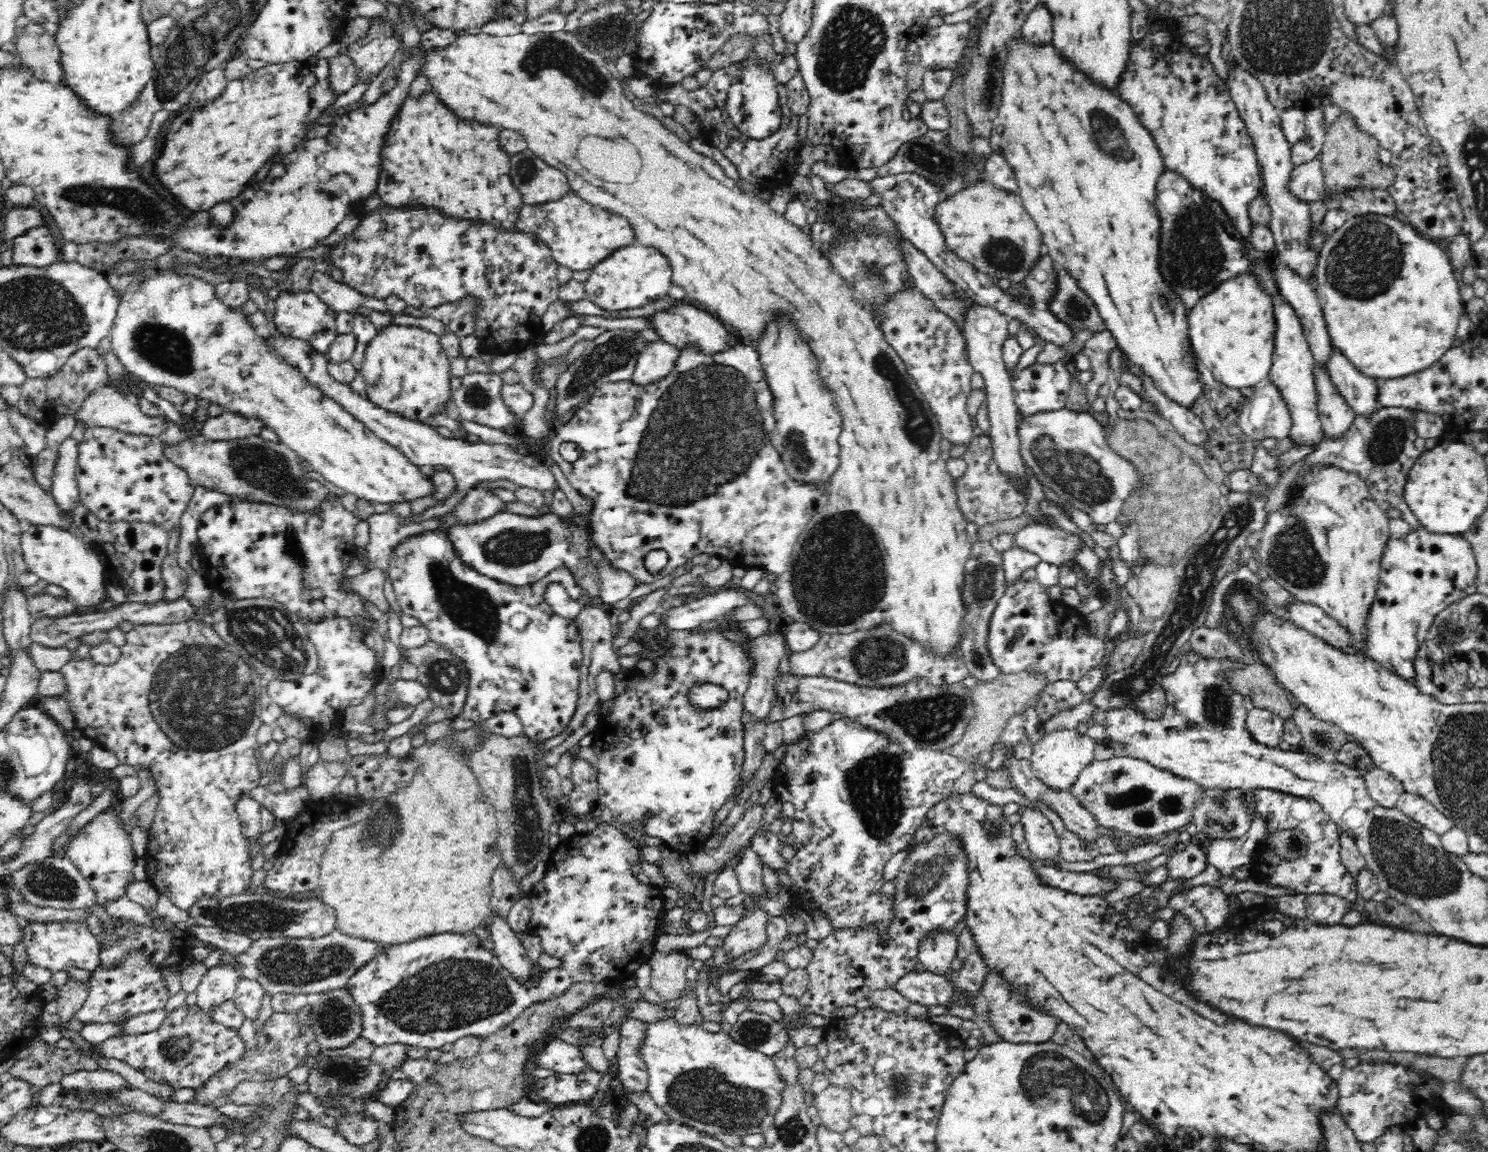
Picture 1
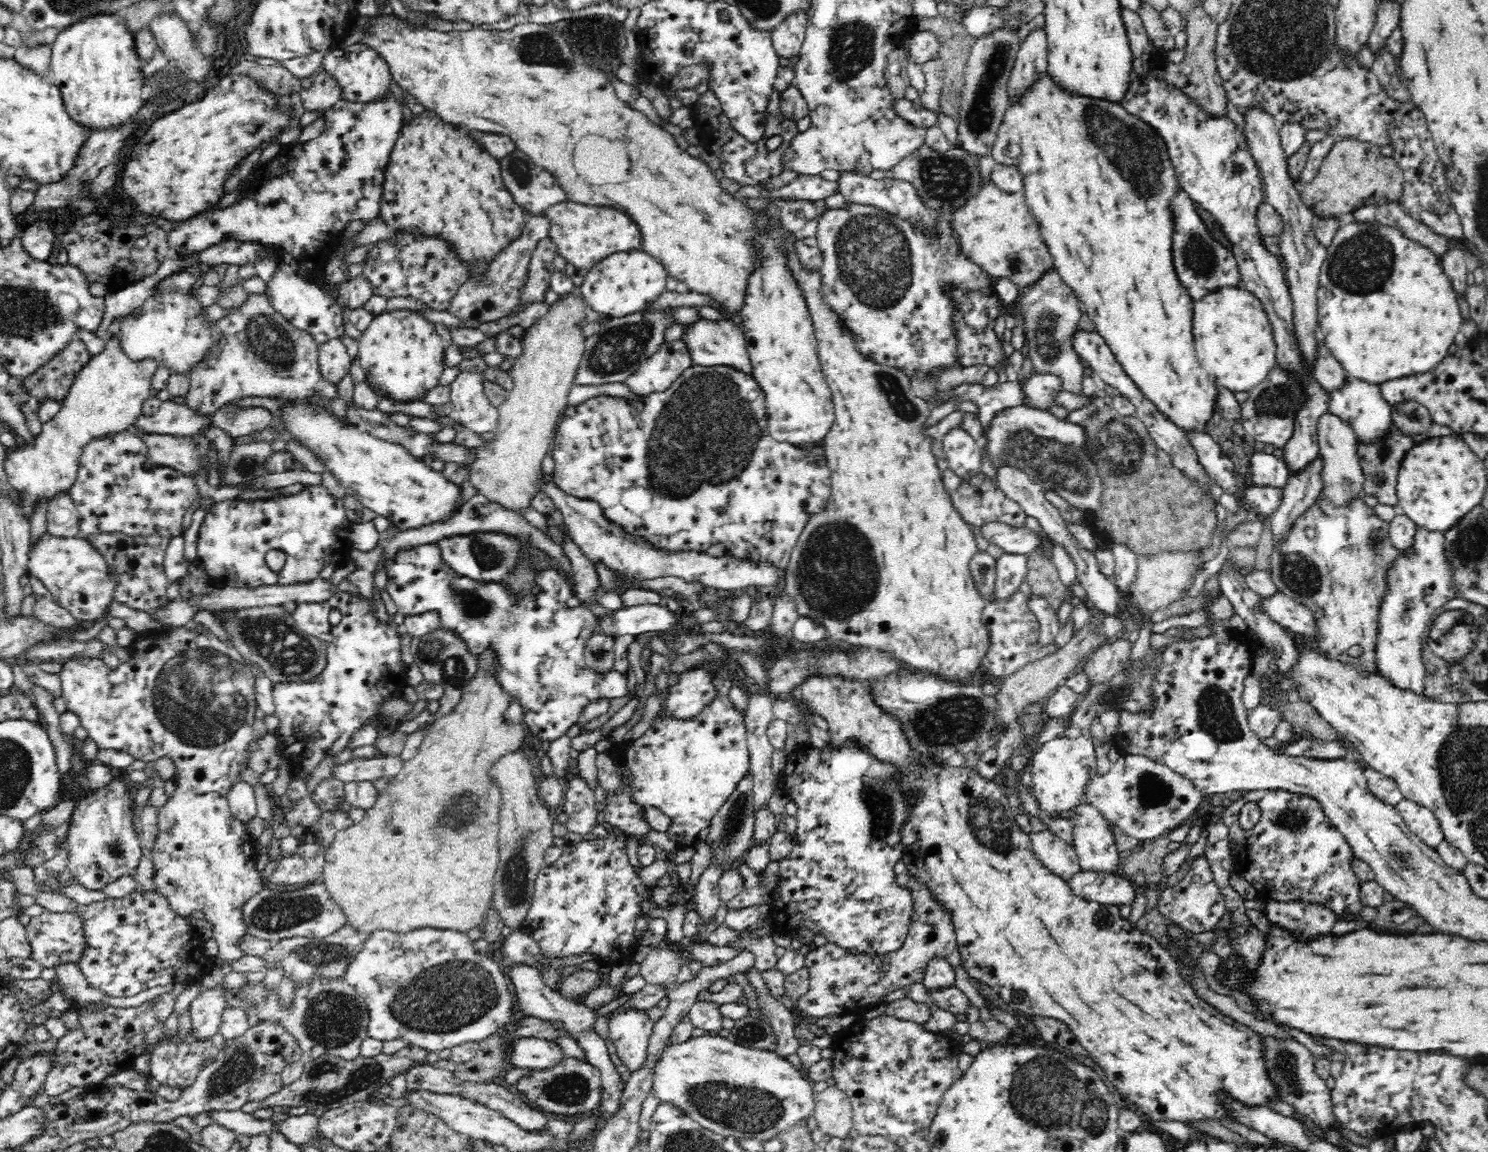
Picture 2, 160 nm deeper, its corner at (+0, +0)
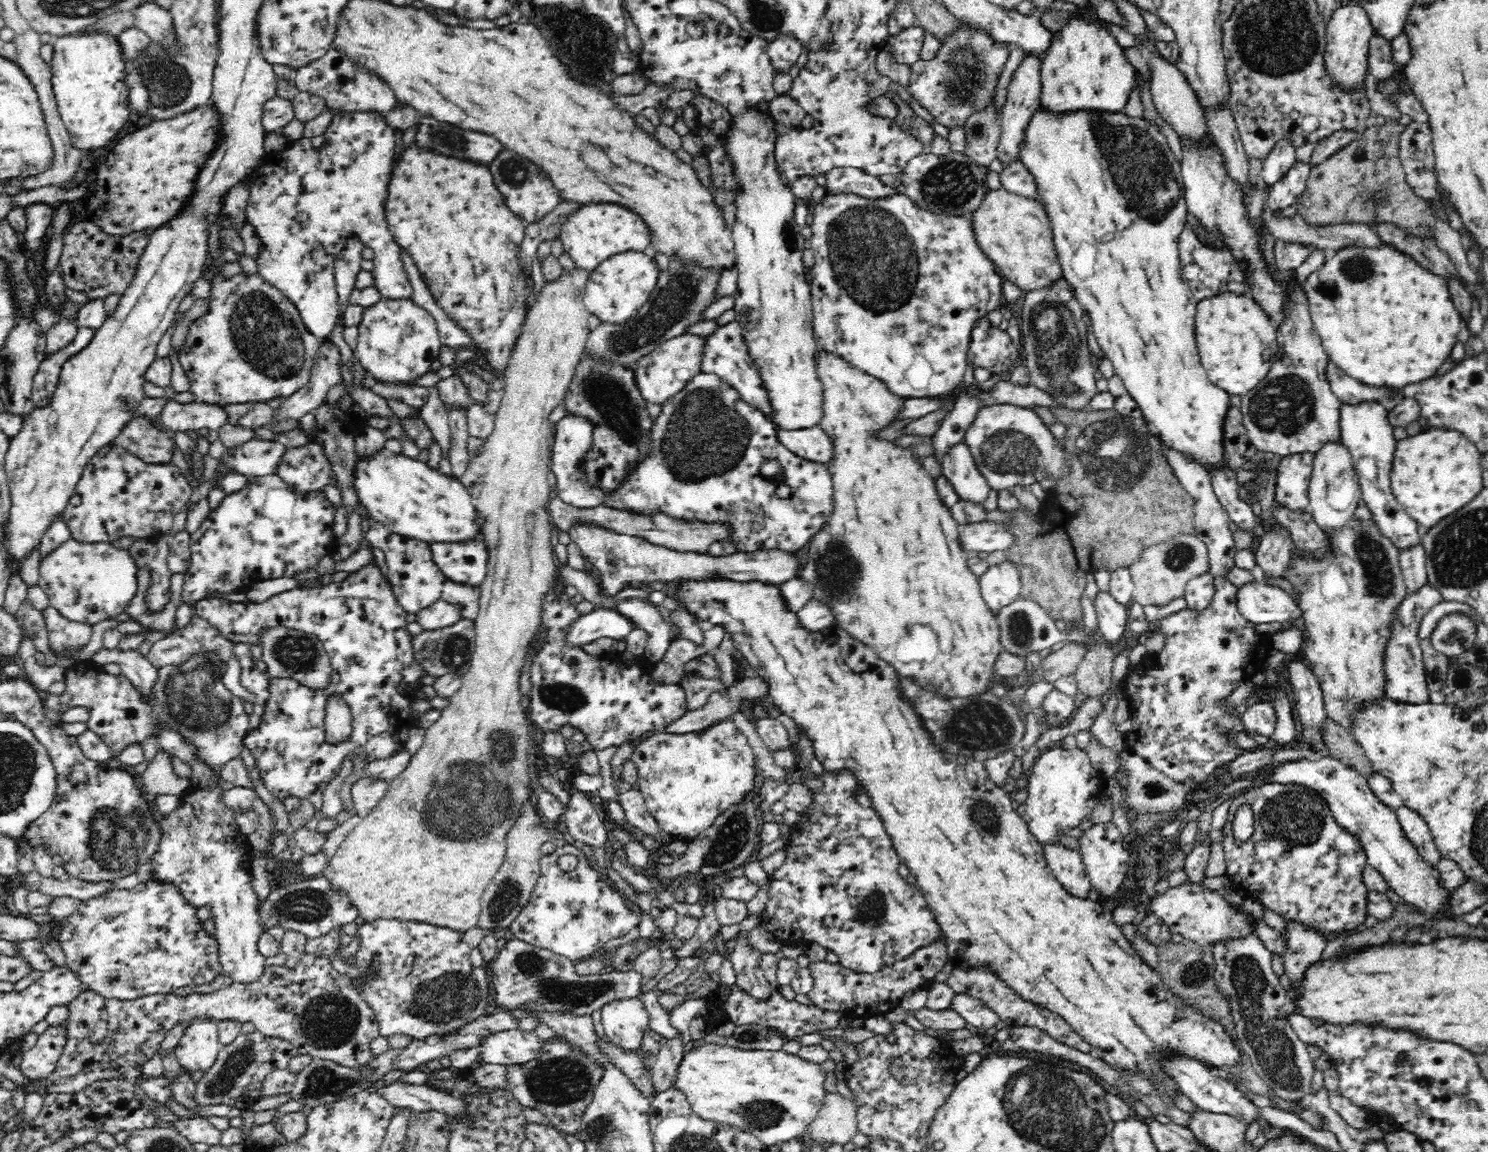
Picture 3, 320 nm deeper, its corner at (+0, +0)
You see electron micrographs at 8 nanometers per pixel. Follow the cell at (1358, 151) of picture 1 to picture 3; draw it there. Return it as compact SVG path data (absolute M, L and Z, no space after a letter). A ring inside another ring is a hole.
M1388 119L1386 128L1372 127L1364 135L1349 142L1342 150L1309 172L1306 190L1302 193L1297 213L1310 224L1394 222L1414 236L1432 237L1436 228L1435 212L1431 206L1408 186L1399 158L1399 138L1405 126Z

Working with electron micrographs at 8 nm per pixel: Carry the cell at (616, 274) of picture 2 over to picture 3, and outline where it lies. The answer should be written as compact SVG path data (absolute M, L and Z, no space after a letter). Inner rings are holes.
M626 251L612 255L589 274L583 295L586 310L602 322L620 324L627 321L651 298L660 272L650 252Z

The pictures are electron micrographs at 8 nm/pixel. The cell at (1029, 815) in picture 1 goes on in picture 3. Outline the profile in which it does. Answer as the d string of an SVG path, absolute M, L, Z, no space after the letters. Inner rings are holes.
M1039 841L1050 872L1072 895L1090 898L1091 882L1081 854L1056 841Z

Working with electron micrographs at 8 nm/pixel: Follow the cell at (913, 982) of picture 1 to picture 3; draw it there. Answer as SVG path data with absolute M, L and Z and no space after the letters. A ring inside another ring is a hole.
M956 994L950 1002L949 1010L960 1015L966 1024L972 1024L977 1028L991 1028L999 1021L998 1015L994 1015L984 1002L968 994Z

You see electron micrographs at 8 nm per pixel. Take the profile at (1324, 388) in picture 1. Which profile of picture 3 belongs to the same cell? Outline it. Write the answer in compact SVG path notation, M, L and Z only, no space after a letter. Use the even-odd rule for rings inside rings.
M1341 438L1338 441L1328 439L1315 452L1308 496L1315 522L1324 533L1330 528L1342 528L1354 516L1358 502L1363 500L1363 495L1352 453Z

